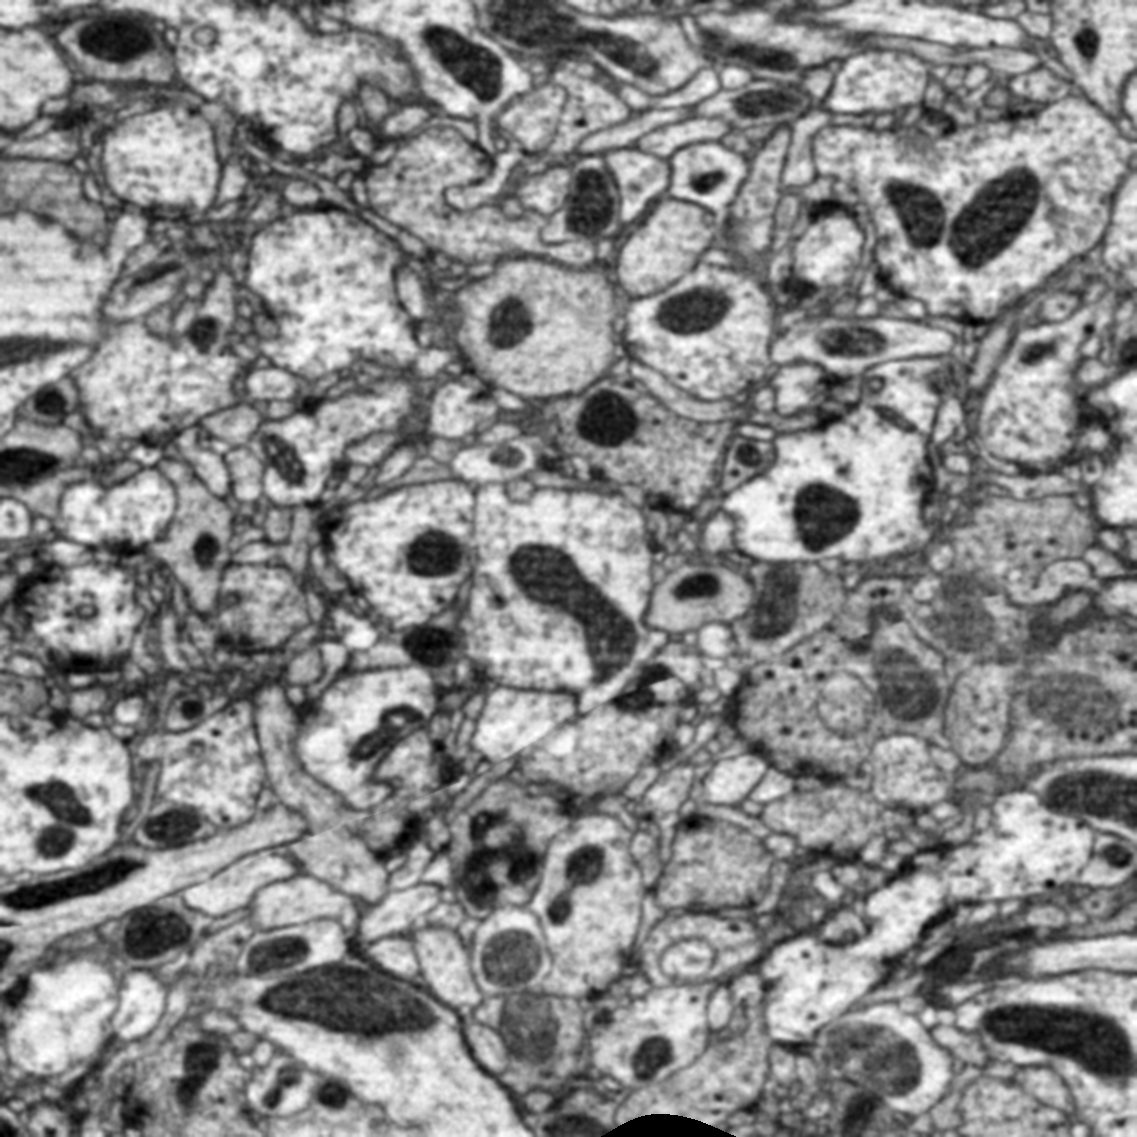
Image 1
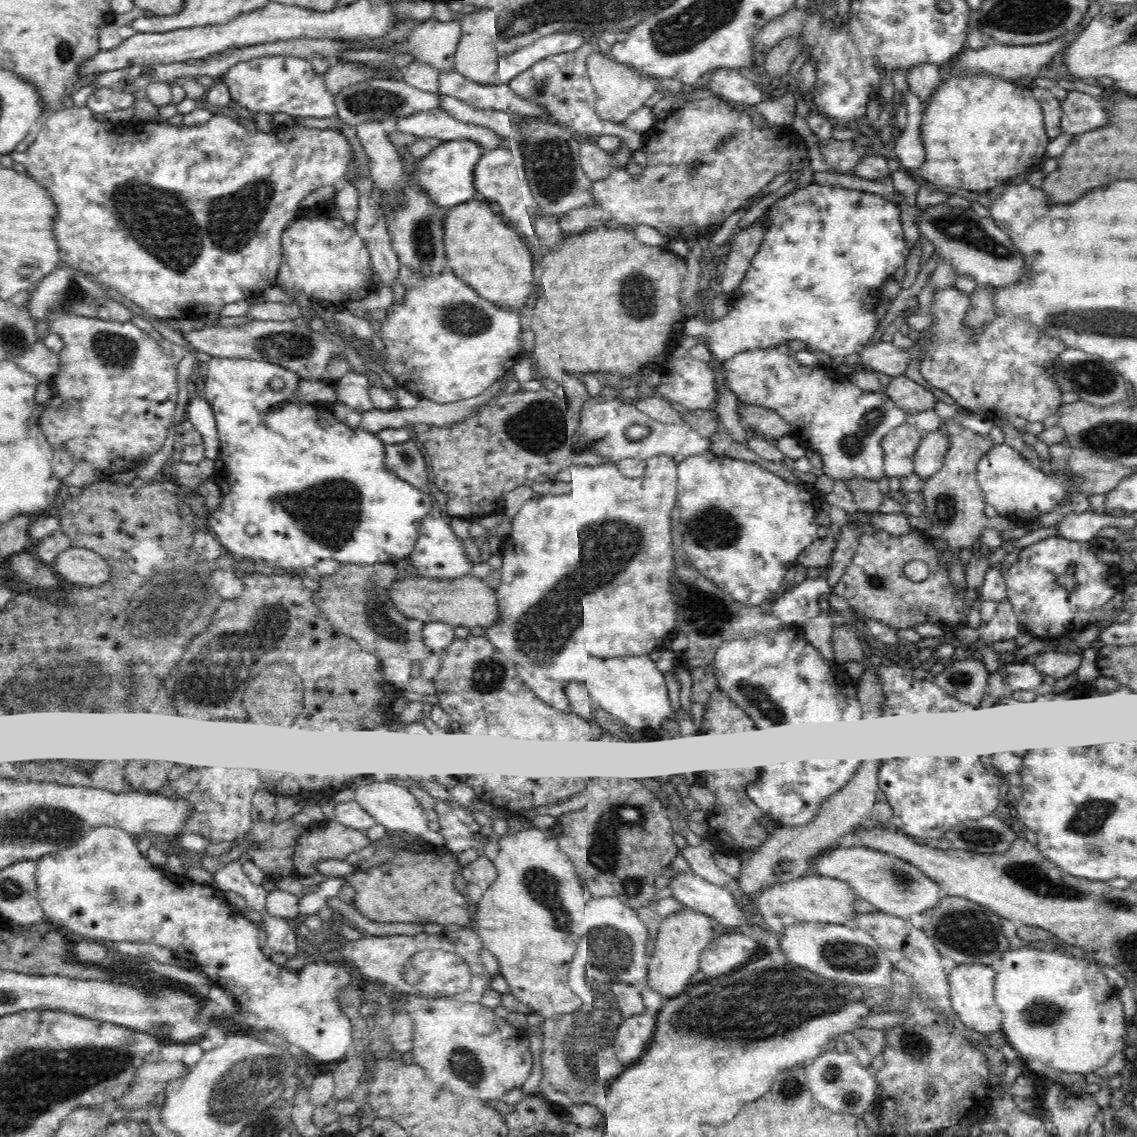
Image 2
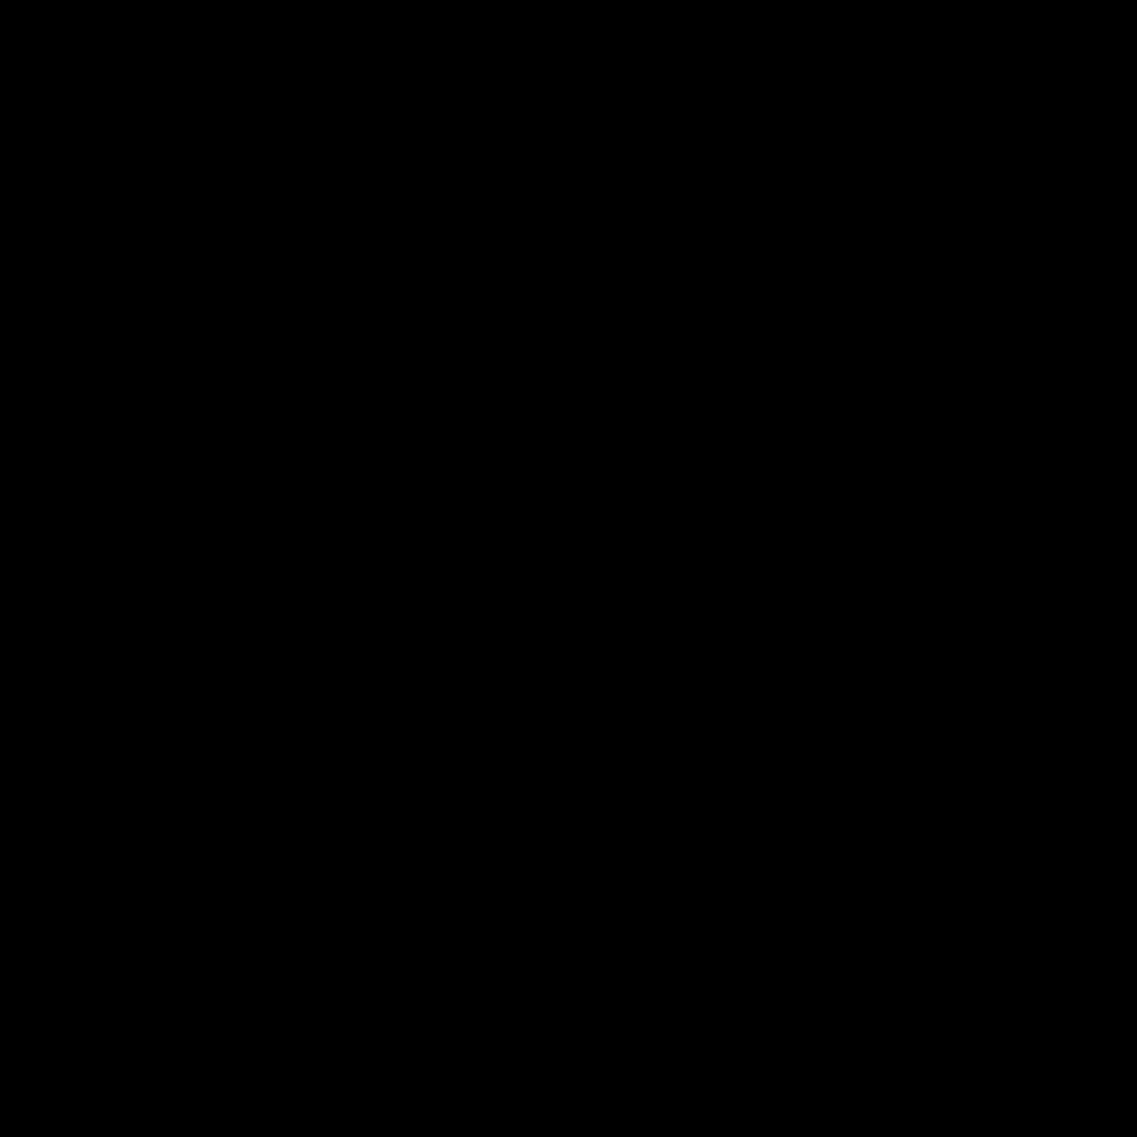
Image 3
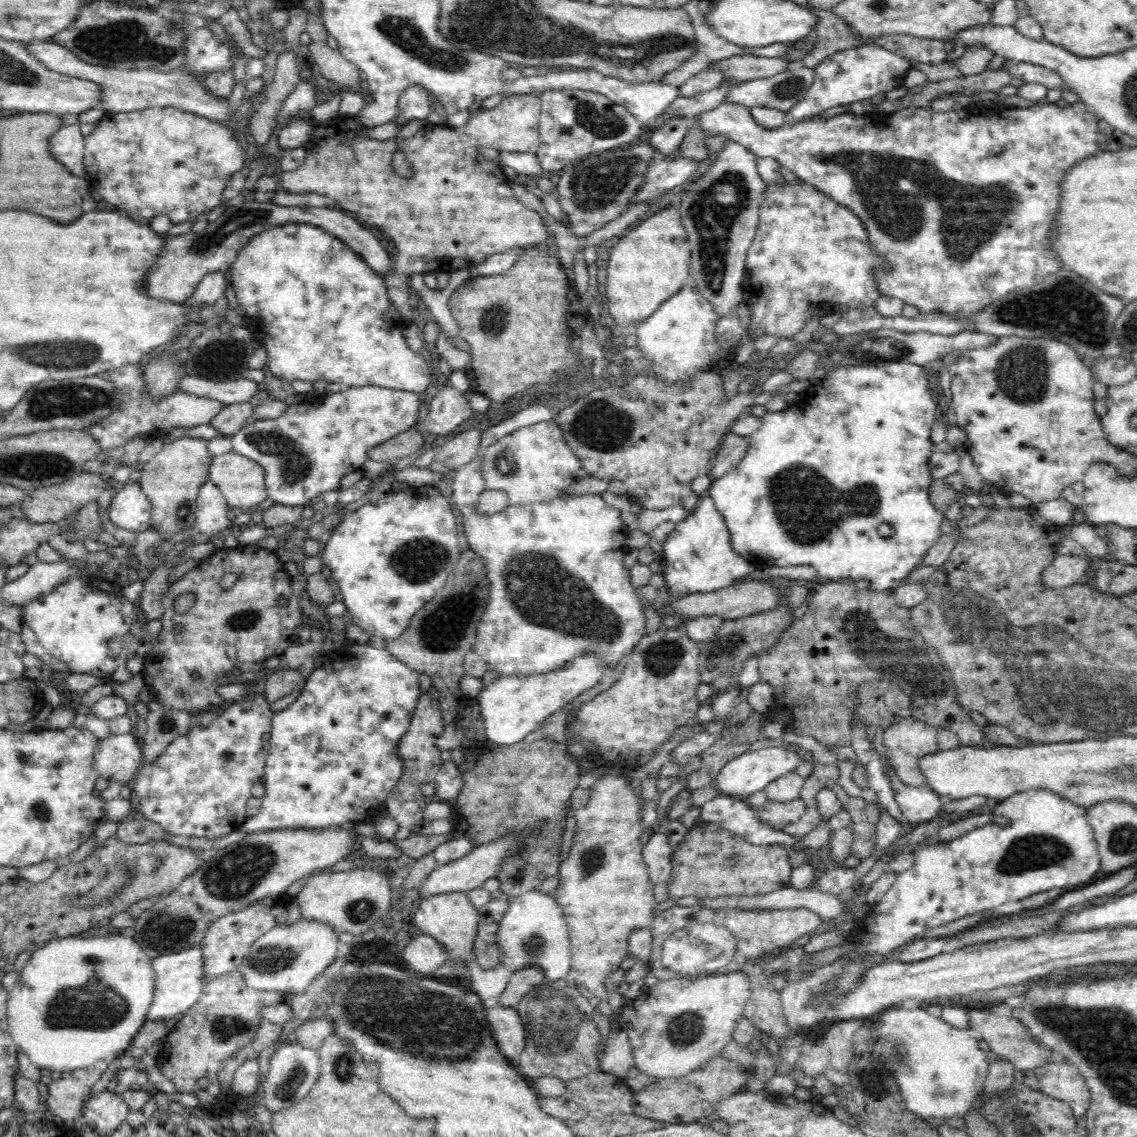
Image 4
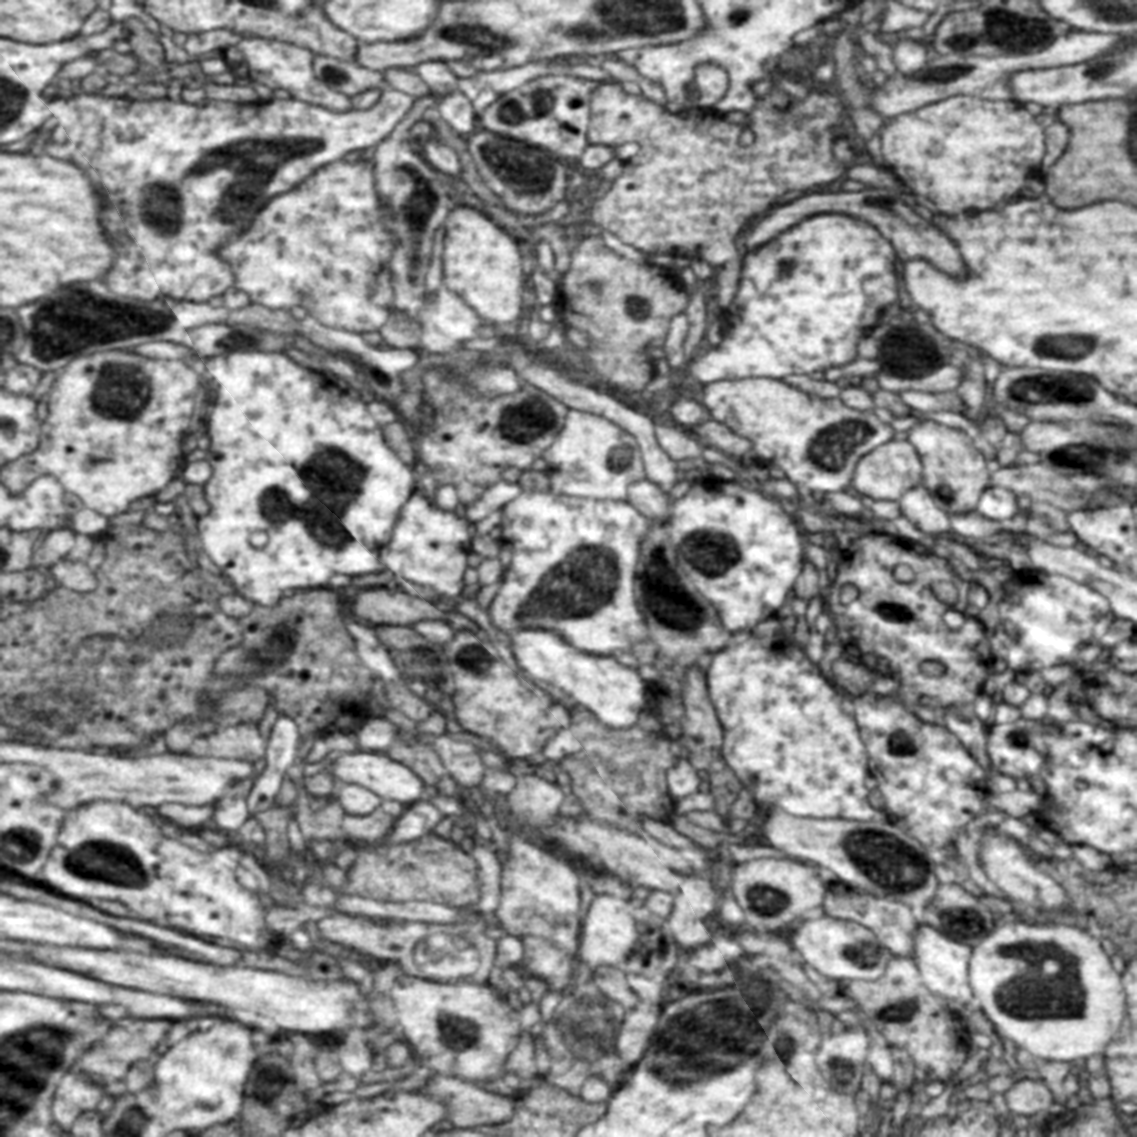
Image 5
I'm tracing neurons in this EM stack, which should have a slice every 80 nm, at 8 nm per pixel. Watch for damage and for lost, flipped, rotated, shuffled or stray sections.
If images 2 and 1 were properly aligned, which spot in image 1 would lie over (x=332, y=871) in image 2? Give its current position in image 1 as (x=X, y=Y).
(x=792, y=846)

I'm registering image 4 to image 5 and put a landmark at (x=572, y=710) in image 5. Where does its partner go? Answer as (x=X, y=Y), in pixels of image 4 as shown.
(x=556, y=719)

